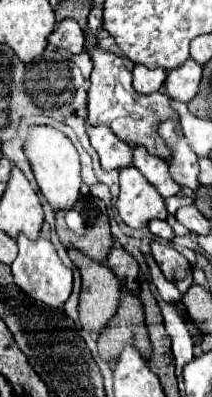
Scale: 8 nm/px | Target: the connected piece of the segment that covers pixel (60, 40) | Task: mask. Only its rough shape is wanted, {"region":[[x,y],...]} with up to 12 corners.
{"region":[[64,18],[50,34],[52,46],[72,54],[84,50],[84,34],[74,18]]}

